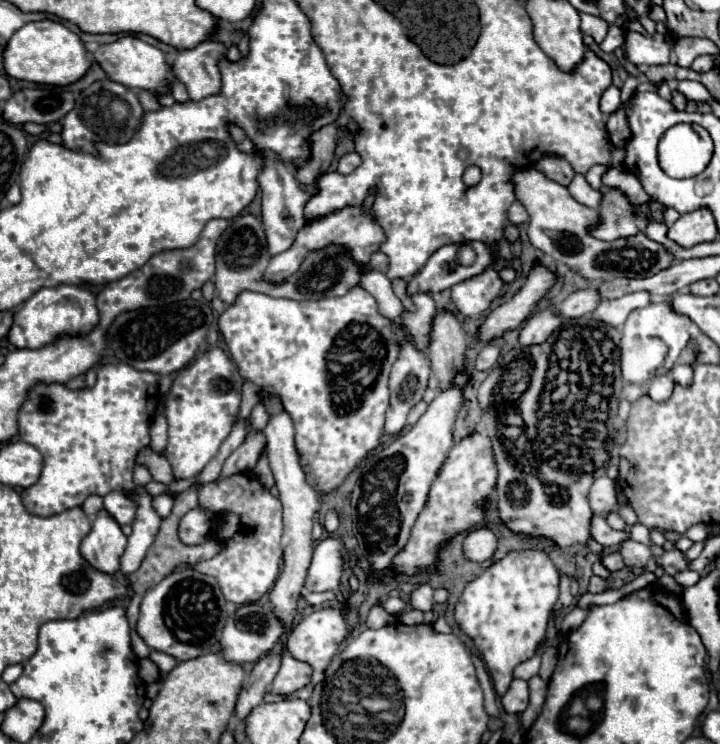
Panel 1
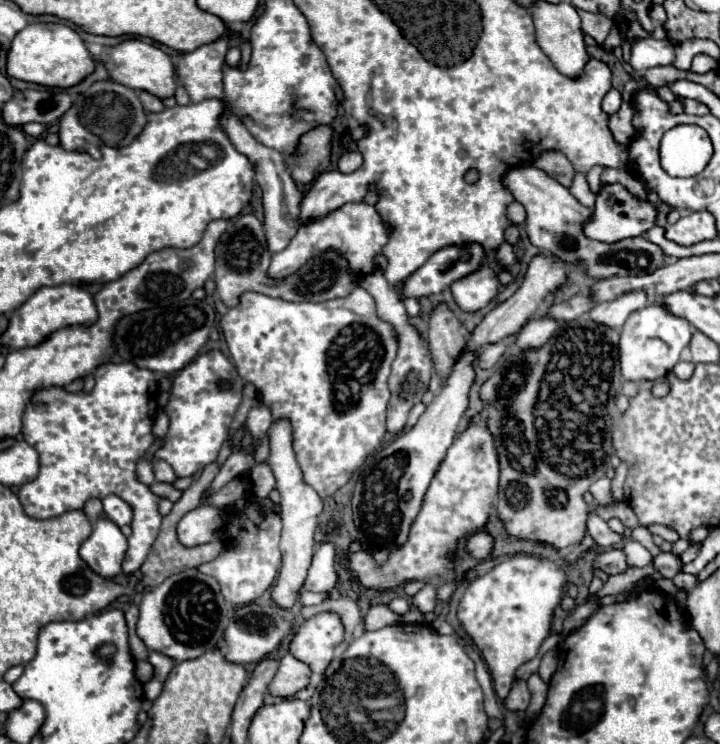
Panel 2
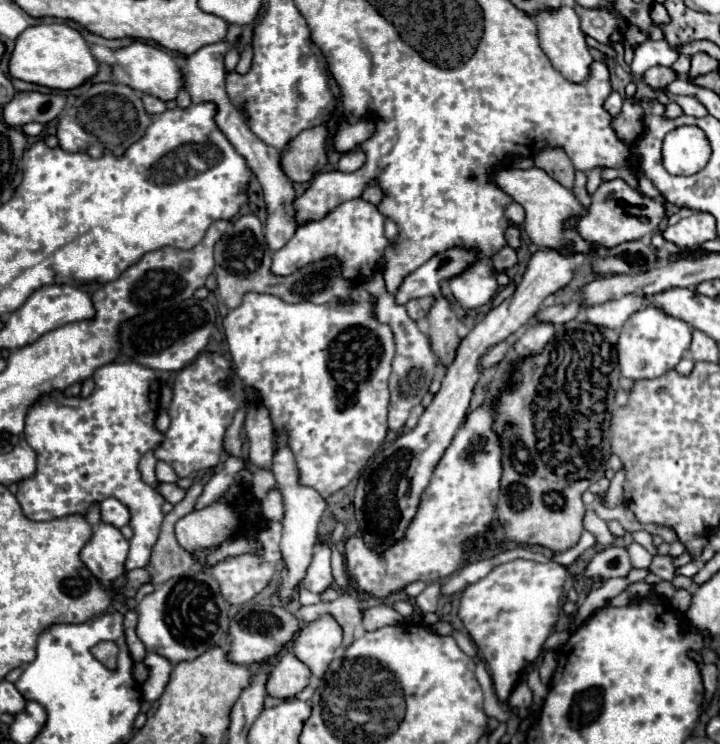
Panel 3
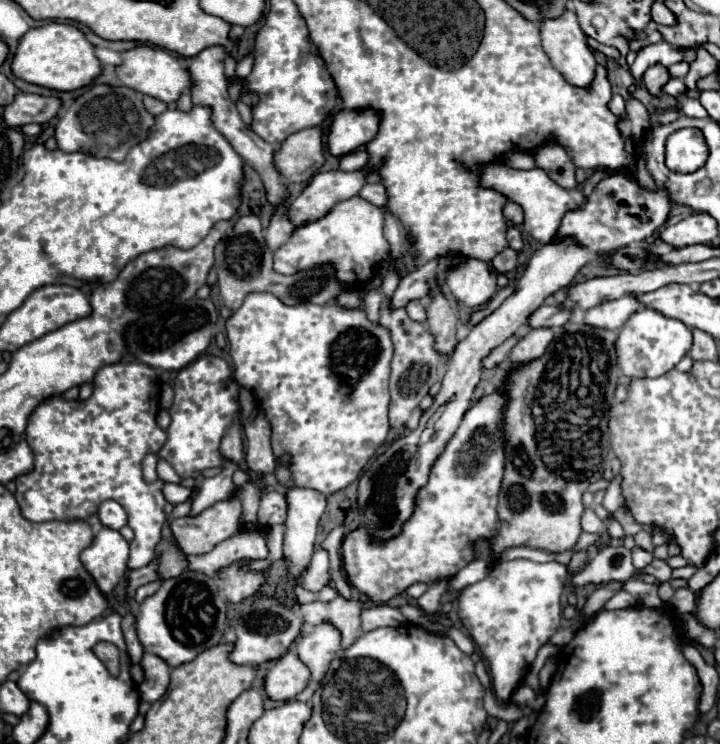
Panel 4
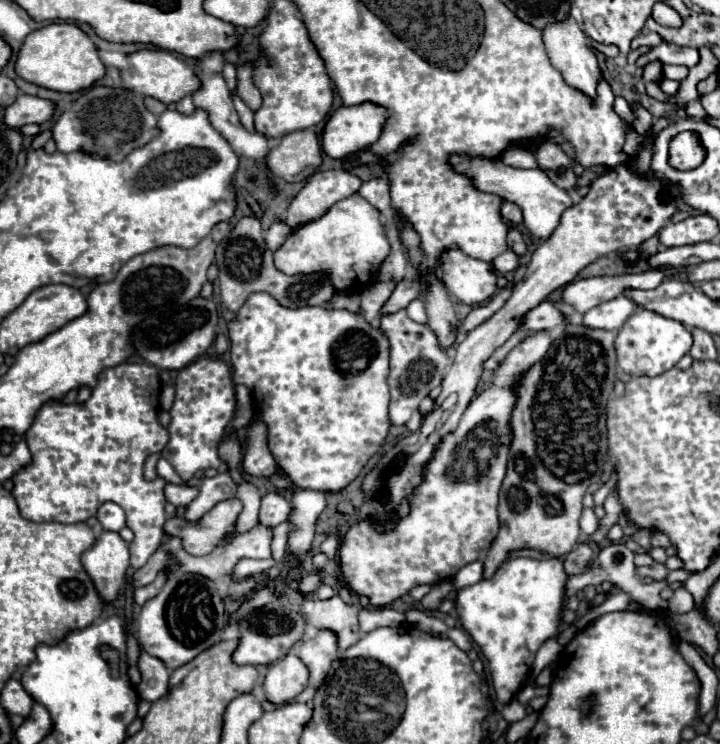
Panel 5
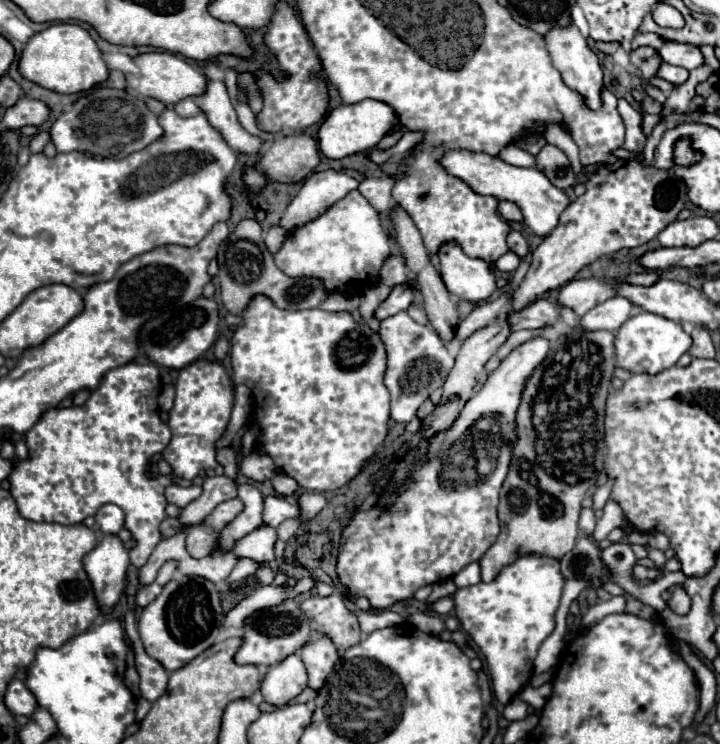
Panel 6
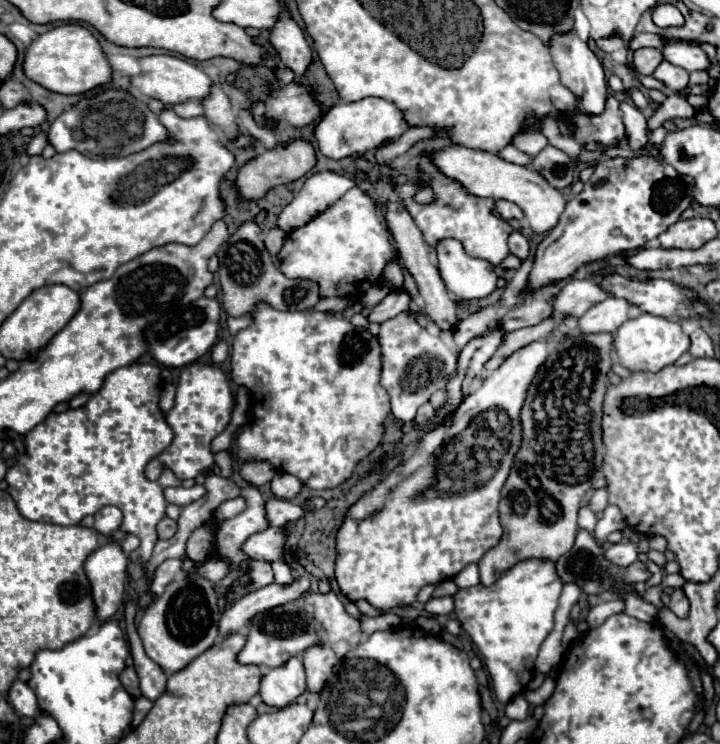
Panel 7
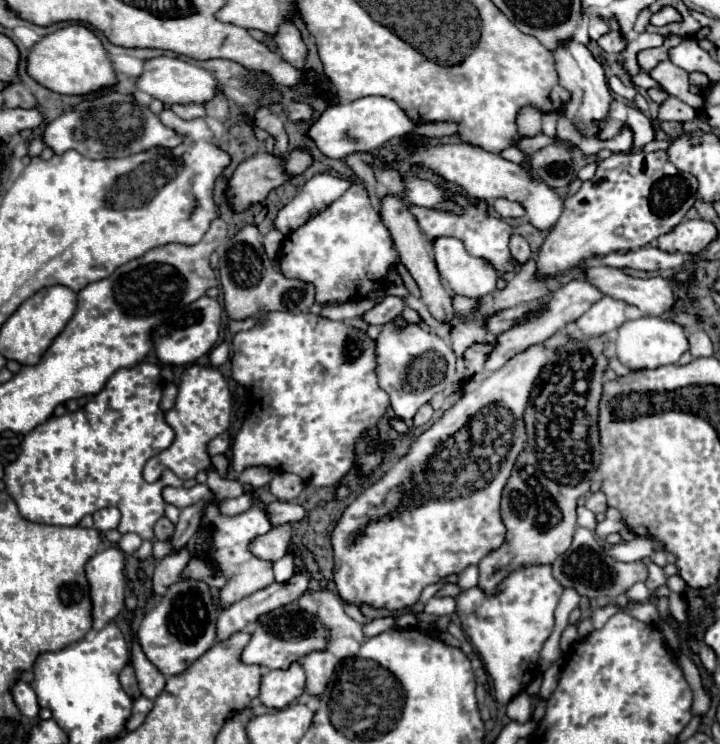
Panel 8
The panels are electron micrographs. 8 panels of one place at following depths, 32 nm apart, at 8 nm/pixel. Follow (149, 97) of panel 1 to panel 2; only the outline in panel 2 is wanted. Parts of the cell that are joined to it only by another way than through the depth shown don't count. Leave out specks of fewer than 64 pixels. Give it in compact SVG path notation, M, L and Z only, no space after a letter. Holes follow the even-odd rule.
M140 92L140 100L142 100L142 106L144 106L144 112L160 112L160 110L164 110L162 100L152 96L150 92Z

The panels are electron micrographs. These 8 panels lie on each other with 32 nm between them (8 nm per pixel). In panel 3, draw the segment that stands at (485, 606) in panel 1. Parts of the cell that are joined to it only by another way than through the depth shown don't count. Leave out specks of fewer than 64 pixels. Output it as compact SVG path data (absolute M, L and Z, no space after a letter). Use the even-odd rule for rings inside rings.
M512 560L512 562L504 562L496 566L488 576L464 588L464 594L460 598L458 618L462 620L464 628L468 630L470 638L474 640L474 644L478 646L478 650L482 652L488 664L492 682L494 682L494 690L500 702L508 700L514 684L520 680L520 670L538 658L542 644L552 634L552 628L558 622L558 610L562 604L566 578L568 578L568 572L558 562L540 564L534 560Z

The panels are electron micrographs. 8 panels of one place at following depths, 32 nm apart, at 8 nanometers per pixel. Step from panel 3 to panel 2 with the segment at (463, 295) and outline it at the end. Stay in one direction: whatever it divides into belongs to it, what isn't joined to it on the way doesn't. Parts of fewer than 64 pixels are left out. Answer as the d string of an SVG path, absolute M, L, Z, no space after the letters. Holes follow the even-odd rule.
M484 264L484 268L480 268L472 276L466 276L464 280L452 284L450 290L460 310L478 312L498 296L500 282L496 278L496 272L488 264Z

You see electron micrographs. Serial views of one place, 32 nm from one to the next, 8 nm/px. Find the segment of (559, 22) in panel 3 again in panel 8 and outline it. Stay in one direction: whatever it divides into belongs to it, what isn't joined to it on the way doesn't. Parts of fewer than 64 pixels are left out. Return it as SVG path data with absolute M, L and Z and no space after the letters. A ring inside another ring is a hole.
M574 38L560 42L558 48L552 52L552 56L556 62L558 76L560 76L560 86L564 86L572 94L570 102L560 112L576 126L576 130L582 136L594 136L600 130L602 118L606 118L608 114L608 104L612 98L610 88L604 78L602 64L592 56L592 52L584 44L576 42Z

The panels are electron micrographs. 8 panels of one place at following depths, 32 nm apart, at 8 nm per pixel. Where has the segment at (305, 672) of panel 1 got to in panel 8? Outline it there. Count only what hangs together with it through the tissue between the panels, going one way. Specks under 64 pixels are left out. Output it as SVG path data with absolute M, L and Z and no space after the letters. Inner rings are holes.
M300 662L290 664L286 670L270 670L262 676L260 700L268 708L286 708L298 696L302 696L306 688L304 668Z

